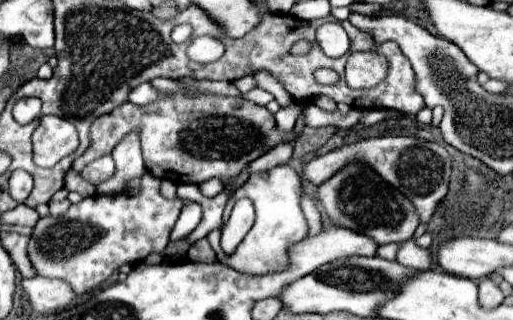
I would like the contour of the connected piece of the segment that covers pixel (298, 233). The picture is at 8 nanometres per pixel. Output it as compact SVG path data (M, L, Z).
M280 164L270 170L250 174L246 184L240 190L236 190L232 194L232 198L228 200L228 204L224 208L224 218L222 218L224 222L230 218L232 206L240 198L252 200L254 210L256 210L256 222L232 254L226 254L220 248L220 232L222 230L220 228L212 230L208 234L208 242L216 250L218 260L232 266L234 270L248 272L248 274L268 274L268 272L282 270L288 264L288 258L286 258L288 246L292 246L292 242L300 242L300 238L304 238L308 234L308 224L300 210L300 176L298 176L298 172L290 164Z

